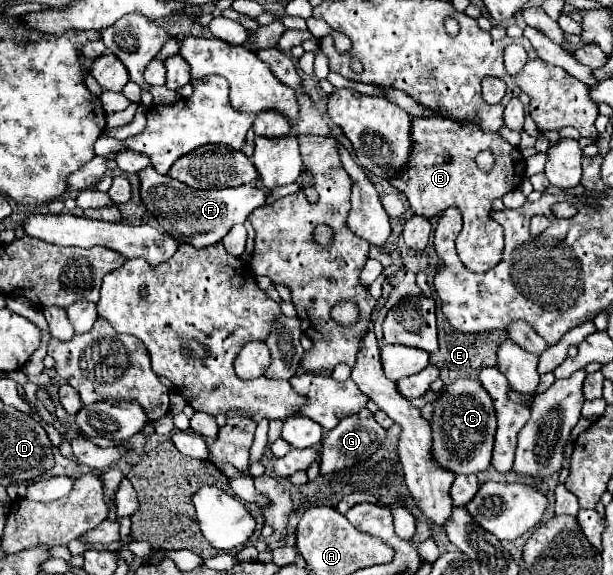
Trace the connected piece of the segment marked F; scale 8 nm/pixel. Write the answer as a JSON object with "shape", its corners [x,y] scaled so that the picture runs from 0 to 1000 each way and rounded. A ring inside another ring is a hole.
{"shape":[[[250,289],[233,292],[227,299],[230,313],[230,348],[237,362],[259,383],[266,400],[292,417],[292,424],[312,424],[315,431],[338,431],[344,424],[354,424],[377,393],[400,386],[400,379],[423,358],[429,358],[436,337],[429,327],[400,320],[387,327],[364,327],[364,330],[318,330],[305,320],[279,310],[276,303],[266,306],[253,299]]]}

